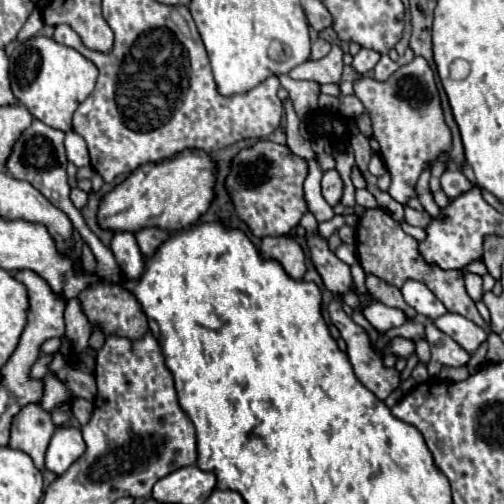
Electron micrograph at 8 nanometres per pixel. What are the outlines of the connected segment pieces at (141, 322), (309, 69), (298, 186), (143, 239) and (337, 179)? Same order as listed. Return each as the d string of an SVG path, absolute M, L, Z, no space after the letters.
M93 284L91 288L83 290L77 296L83 314L87 316L87 320L91 322L93 330L101 330L105 334L105 338L109 336L121 336L121 338L129 338L129 340L139 340L147 334L147 318L143 316L135 296L131 296L131 292L123 290L117 284Z
M333 46L331 52L323 60L315 62L303 62L295 66L289 76L293 80L313 80L317 84L327 84L327 82L339 82L343 72L343 50L341 46Z
M257 142L255 146L241 150L231 168L231 174L227 176L227 190L239 218L249 224L255 236L285 236L299 224L299 218L307 212L307 204L303 200L307 164L303 158L293 156L287 146Z
M147 226L147 228L141 228L139 232L135 232L135 238L137 238L137 244L141 248L141 252L145 256L151 256L155 252L155 248L167 240L167 232L163 228L157 228L157 226Z
M329 170L323 174L323 196L325 200L335 206L339 200L341 200L341 194L343 194L343 182L341 182L341 176L337 170Z

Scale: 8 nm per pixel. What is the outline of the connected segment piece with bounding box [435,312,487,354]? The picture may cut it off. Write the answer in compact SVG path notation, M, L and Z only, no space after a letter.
M447 312L439 318L435 318L435 326L441 332L445 332L447 336L451 336L469 354L473 354L487 340L487 332L483 328L479 328L477 324L473 324L471 320L467 320L465 316L459 316L459 314Z

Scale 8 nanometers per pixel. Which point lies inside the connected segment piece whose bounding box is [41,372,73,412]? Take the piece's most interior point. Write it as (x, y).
(54, 391)

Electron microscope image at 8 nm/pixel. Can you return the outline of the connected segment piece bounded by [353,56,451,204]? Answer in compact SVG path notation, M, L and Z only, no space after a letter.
M417 56L413 58L409 64L401 66L391 80L387 82L377 82L373 78L367 76L359 76L357 80L353 80L353 90L355 96L363 102L363 106L367 108L371 122L373 122L373 136L377 138L379 146L381 146L381 156L387 164L387 170L391 172L391 186L389 186L389 194L393 200L397 200L399 204L405 204L409 200L409 196L415 196L415 184L417 178L423 170L423 166L431 160L435 162L439 152L449 152L451 146L451 132L443 120L443 110L441 110L441 102L439 102L439 92L433 80L433 72L427 64L425 58Z

